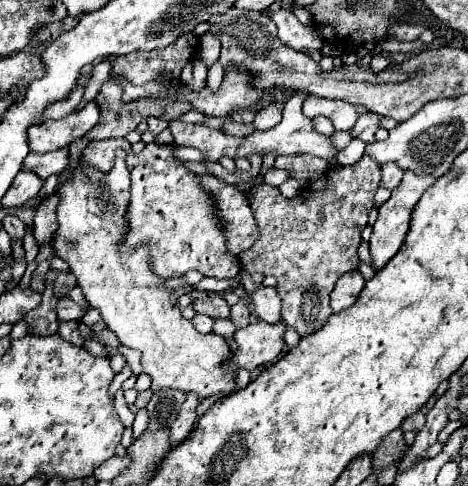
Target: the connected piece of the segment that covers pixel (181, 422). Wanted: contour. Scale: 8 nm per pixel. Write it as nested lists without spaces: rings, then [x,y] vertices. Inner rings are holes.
[[[189,394],[187,400],[185,400],[185,404],[179,410],[177,420],[171,424],[171,430],[169,430],[169,442],[171,442],[171,446],[181,444],[187,438],[187,434],[191,432],[195,416],[197,416],[195,414],[197,406],[199,406],[199,398],[195,394]]]

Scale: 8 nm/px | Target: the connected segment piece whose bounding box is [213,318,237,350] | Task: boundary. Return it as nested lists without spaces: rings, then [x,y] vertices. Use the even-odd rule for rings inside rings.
[[[225,318],[225,320],[215,320],[213,334],[219,334],[219,336],[223,336],[223,338],[229,342],[231,350],[235,350],[235,348],[237,348],[237,344],[233,342],[233,332],[235,332],[235,326],[233,326],[233,322],[231,322],[229,318]]]

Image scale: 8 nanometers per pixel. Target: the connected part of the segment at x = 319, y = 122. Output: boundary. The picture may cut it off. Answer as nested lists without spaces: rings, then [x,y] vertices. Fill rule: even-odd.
[[[317,116],[317,118],[313,118],[311,120],[313,122],[313,128],[319,132],[319,134],[323,134],[323,136],[331,136],[335,130],[333,130],[333,124],[329,122],[329,118],[325,118],[325,116]]]

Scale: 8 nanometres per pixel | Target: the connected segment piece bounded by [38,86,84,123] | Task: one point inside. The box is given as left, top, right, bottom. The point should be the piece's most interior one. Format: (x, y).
(58, 110)

